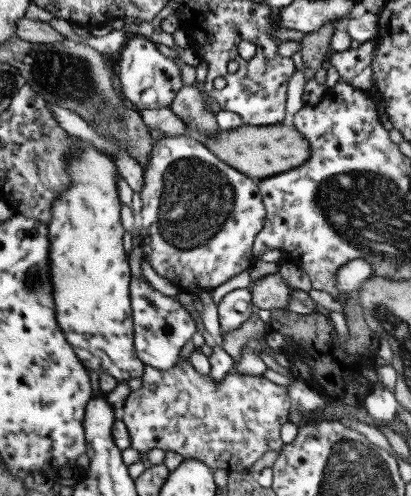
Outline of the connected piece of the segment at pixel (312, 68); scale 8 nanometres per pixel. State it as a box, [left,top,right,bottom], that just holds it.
[299,19,345,81]

